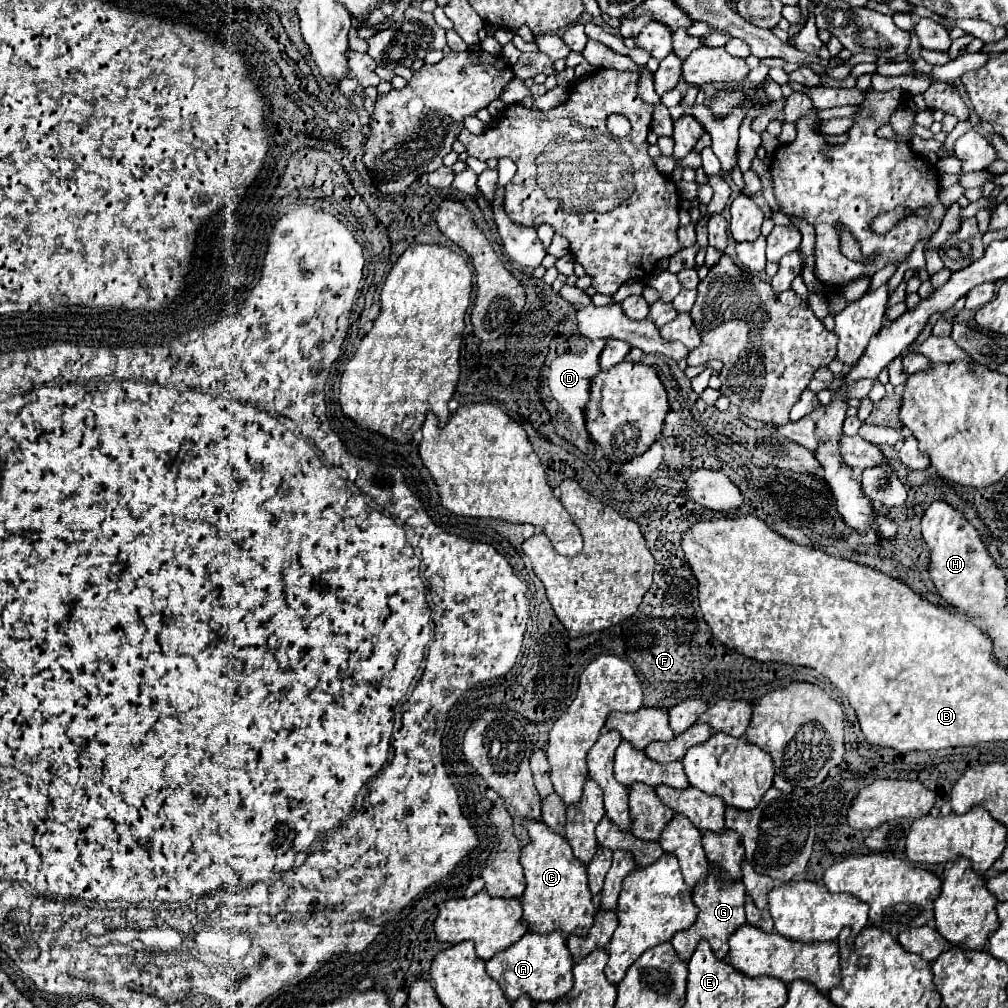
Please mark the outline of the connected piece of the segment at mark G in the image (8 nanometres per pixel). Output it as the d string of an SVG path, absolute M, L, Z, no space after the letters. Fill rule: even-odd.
M710 870L706 882L698 884L694 890L692 890L692 900L694 904L698 906L698 918L696 918L696 924L692 928L688 928L686 932L680 932L676 934L670 944L674 946L676 954L680 960L688 962L690 956L694 954L698 942L706 940L710 946L712 946L712 952L716 954L718 960L724 960L726 954L728 954L728 938L740 928L746 924L746 918L744 918L744 900L746 900L746 890L744 890L744 884L742 882L732 882L732 884L722 884L718 882L718 876L716 872Z

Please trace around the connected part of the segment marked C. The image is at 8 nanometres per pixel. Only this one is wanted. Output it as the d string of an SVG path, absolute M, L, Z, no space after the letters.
M524 822L528 834L530 834L530 844L522 848L520 854L520 862L524 866L524 876L526 876L526 890L520 898L522 904L522 918L528 924L530 932L554 932L560 930L564 934L576 934L576 936L584 936L588 934L592 922L594 922L594 914L596 908L592 904L592 894L588 890L588 882L586 882L586 866L574 858L570 844L556 832L552 832L548 826L544 826L544 822Z

